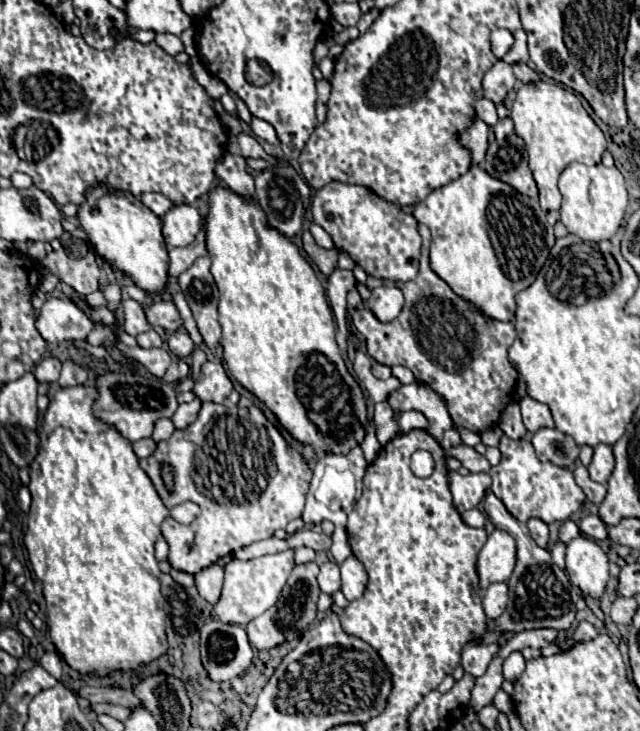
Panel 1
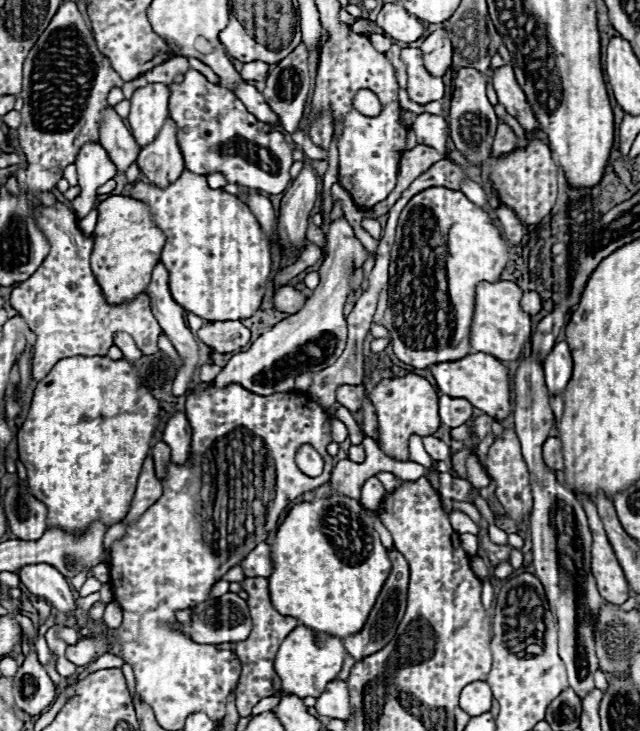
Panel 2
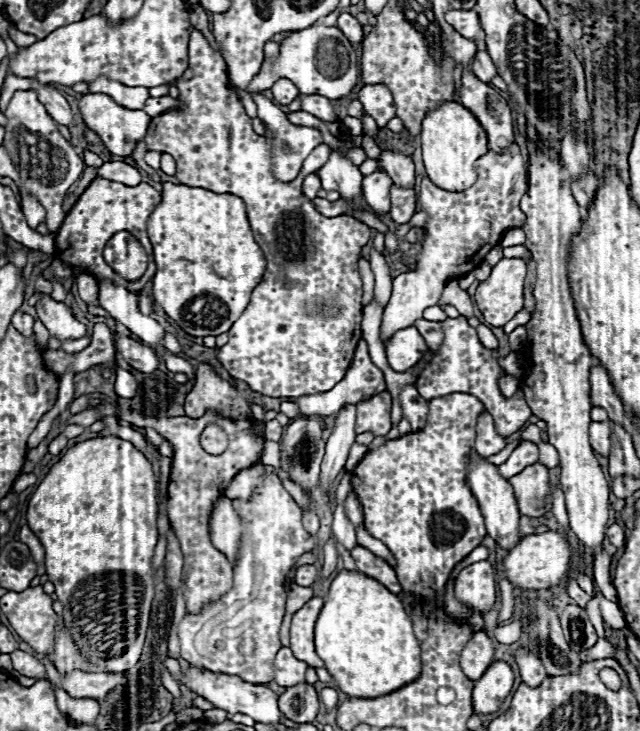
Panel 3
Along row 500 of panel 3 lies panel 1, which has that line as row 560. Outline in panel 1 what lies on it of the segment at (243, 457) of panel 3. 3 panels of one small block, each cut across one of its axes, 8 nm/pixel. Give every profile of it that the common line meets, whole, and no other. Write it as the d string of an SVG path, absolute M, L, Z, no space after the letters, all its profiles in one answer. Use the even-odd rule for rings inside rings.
M224 404L202 406L200 424L202 428L214 430L204 432L206 440L202 444L218 446L220 450L200 450L200 458L226 458L226 472L222 472L220 480L206 484L210 490L204 494L198 492L192 480L198 444L192 440L190 428L174 430L168 440L158 442L154 454L140 460L142 470L150 476L166 506L178 506L186 500L200 506L200 516L188 526L178 524L172 516L162 522L162 536L166 536L170 546L168 562L174 570L196 574L214 564L218 558L236 552L238 548L270 538L278 528L286 528L290 520L302 516L312 472L298 450L284 440L276 424L272 424L258 408L256 414L258 416L254 416L252 428L246 428L238 422L236 408ZM162 464L168 464L174 472L174 488L170 492L162 482Z

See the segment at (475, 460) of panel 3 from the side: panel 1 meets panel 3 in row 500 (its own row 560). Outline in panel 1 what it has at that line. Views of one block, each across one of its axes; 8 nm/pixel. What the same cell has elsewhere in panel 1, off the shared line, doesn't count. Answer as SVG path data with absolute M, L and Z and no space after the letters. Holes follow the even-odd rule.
M494 530L478 554L480 586L486 588L494 582L508 582L516 564L516 542L504 530Z

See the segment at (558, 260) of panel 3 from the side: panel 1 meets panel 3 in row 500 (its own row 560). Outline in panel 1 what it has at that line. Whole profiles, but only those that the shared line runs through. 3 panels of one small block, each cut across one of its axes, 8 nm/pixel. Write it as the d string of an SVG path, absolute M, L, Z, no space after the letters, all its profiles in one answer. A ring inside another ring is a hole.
M574 538L566 548L566 572L584 596L600 598L610 580L608 556L592 538Z

